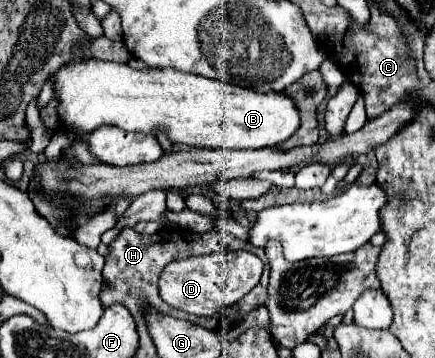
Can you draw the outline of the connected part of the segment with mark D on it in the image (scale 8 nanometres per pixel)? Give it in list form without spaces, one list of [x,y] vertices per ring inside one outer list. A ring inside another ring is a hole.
[[[227,251],[219,255],[189,257],[169,263],[159,279],[159,295],[173,309],[193,315],[215,315],[223,307],[235,305],[243,299],[261,279],[263,261],[249,251]]]

